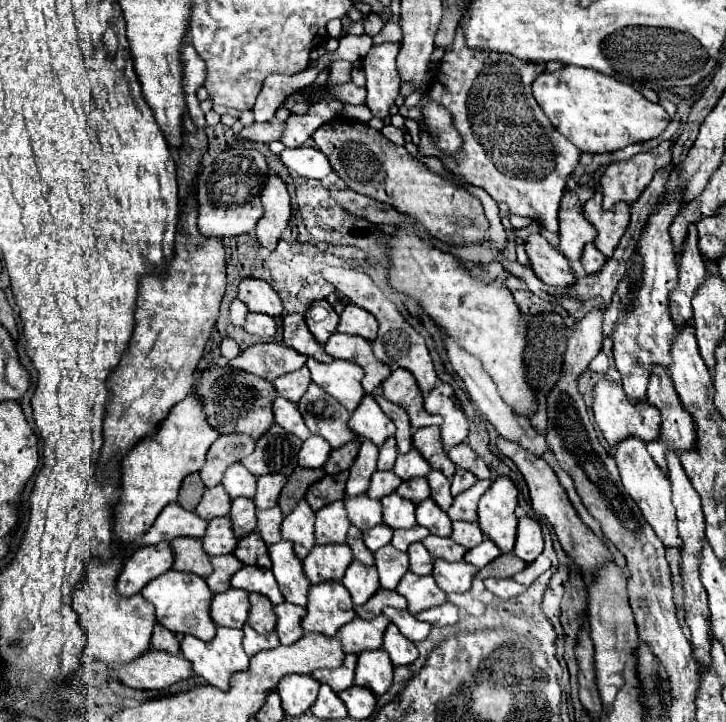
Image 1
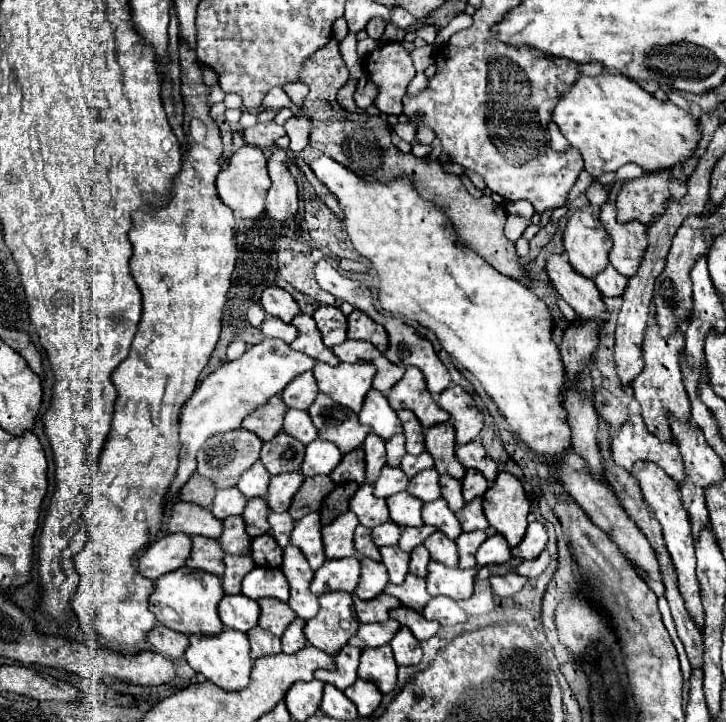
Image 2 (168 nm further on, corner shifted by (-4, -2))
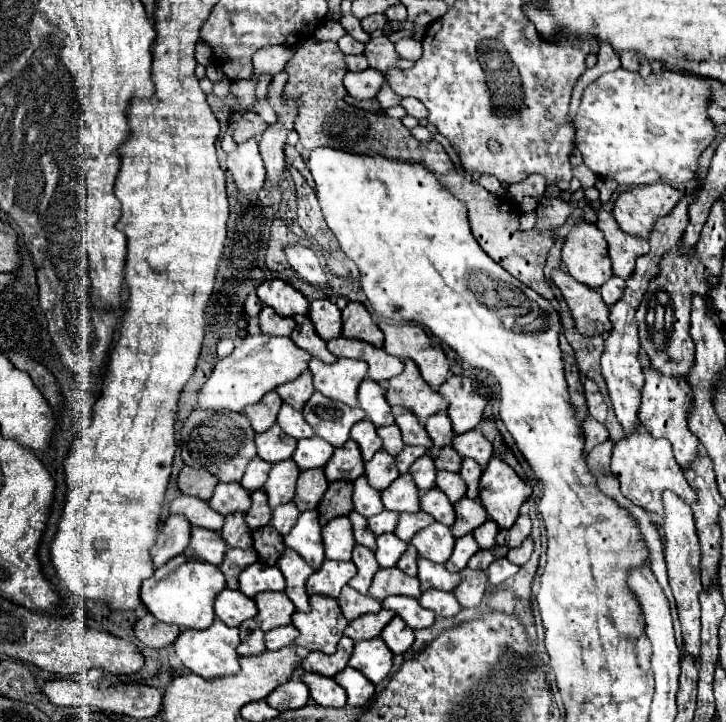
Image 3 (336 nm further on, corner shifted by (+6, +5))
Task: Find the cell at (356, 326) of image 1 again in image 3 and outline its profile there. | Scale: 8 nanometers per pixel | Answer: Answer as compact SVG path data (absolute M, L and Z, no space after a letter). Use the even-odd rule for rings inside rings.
M349 303L343 309L343 335L383 347L383 331L373 323L363 303Z

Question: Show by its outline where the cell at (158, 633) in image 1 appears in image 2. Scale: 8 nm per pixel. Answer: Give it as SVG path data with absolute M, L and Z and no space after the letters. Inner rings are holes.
M155 624L155 628L147 634L147 642L163 656L169 656L173 660L181 658L189 646L189 638L183 636L181 632L173 632L165 628L163 624Z

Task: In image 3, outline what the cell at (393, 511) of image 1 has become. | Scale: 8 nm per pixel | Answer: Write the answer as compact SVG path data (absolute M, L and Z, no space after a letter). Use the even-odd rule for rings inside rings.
M409 473L399 475L385 491L381 491L381 499L385 509L389 511L397 511L397 513L419 511L419 489Z

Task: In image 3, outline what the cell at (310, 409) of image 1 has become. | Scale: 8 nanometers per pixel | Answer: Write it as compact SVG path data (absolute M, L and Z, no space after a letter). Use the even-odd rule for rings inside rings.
M315 393L303 407L307 423L315 429L315 435L329 441L333 447L341 447L349 439L351 427L365 419L361 407L349 407L321 393Z

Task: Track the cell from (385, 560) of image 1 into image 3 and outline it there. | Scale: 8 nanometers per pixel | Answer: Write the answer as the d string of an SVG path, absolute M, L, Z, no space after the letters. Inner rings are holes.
M385 533L381 537L377 537L377 561L381 567L395 567L395 563L399 561L399 557L405 553L405 549L409 547L405 541L401 541L395 533Z

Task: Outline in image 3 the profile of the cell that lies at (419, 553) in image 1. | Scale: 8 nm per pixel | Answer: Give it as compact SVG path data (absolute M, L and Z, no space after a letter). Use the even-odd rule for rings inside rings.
M409 545L409 549L401 555L401 559L397 561L397 567L411 577L417 575L417 549L413 545Z

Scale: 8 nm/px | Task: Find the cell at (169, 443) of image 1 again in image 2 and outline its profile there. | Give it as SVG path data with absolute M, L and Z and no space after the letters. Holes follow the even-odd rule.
M263 340L255 346L251 346L241 358L233 362L221 364L215 372L211 372L193 392L193 396L185 402L181 416L179 416L179 438L185 438L185 444L181 446L179 454L179 470L175 480L169 486L167 502L171 502L177 492L185 486L185 482L195 474L197 470L197 450L207 442L207 438L223 432L231 432L235 428L241 428L241 418L245 418L251 410L263 406L267 398L273 394L279 394L291 378L313 370L317 364L315 358L293 350L289 344L279 340Z

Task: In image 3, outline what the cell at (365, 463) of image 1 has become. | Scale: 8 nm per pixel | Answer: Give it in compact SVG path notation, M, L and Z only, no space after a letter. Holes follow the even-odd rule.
M363 419L363 421L359 421L359 423L353 425L351 439L357 441L357 445L359 445L361 455L363 455L365 461L369 461L381 449L381 439L377 437L373 423L369 423L367 419Z

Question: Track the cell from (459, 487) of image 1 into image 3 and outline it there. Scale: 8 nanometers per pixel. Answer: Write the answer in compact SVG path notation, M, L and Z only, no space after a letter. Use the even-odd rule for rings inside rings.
M465 459L461 467L461 479L467 483L467 497L477 499L479 497L479 479L481 479L481 467L473 459Z

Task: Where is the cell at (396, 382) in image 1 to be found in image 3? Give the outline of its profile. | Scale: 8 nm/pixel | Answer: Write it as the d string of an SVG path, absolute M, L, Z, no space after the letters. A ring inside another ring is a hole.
M411 359L405 361L403 373L389 381L385 397L389 405L399 405L415 413L421 423L425 423L427 417L447 409L447 401L423 381L419 367Z

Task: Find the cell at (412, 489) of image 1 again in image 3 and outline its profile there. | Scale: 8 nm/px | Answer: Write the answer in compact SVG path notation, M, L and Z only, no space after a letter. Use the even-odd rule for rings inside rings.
M425 453L421 459L417 459L417 463L413 463L411 471L409 471L415 479L415 485L421 489L421 491L427 491L427 489L433 489L435 487L435 465L433 465L433 457L429 453Z

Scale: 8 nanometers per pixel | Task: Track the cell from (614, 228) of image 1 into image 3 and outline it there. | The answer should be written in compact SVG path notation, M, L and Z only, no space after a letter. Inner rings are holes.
M599 211L597 227L603 231L609 243L609 257L613 261L613 273L621 279L629 279L633 275L637 257L649 251L649 243L645 239L631 239L631 235L625 235L625 231L617 227L617 221L607 211Z

